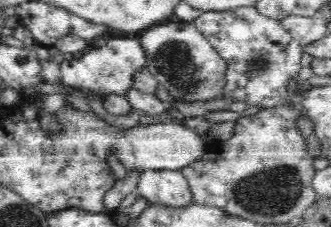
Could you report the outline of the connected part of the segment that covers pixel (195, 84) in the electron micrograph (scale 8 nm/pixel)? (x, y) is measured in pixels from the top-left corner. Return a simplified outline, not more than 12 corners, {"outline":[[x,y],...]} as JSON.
{"outline":[[178,19],[139,34],[174,103],[225,98],[228,62]]}

